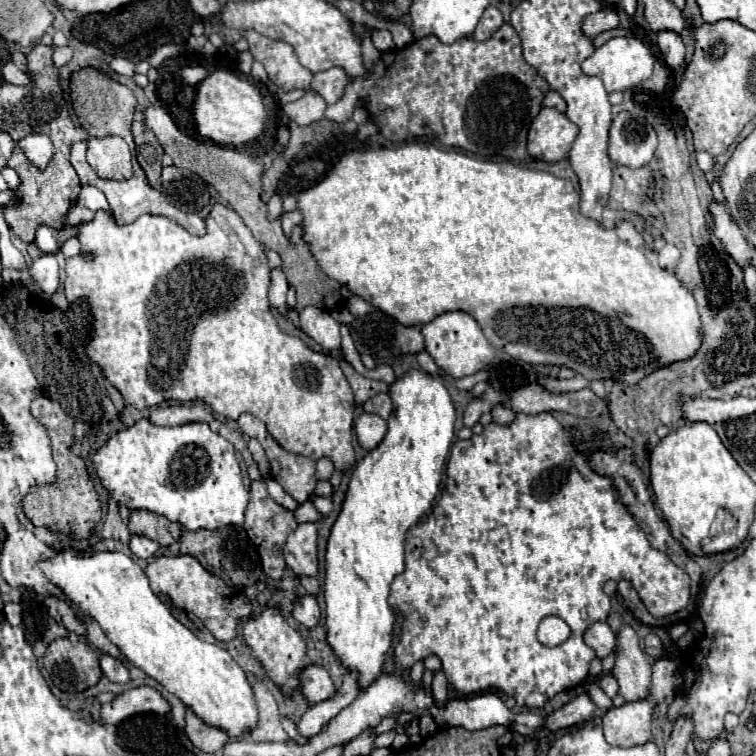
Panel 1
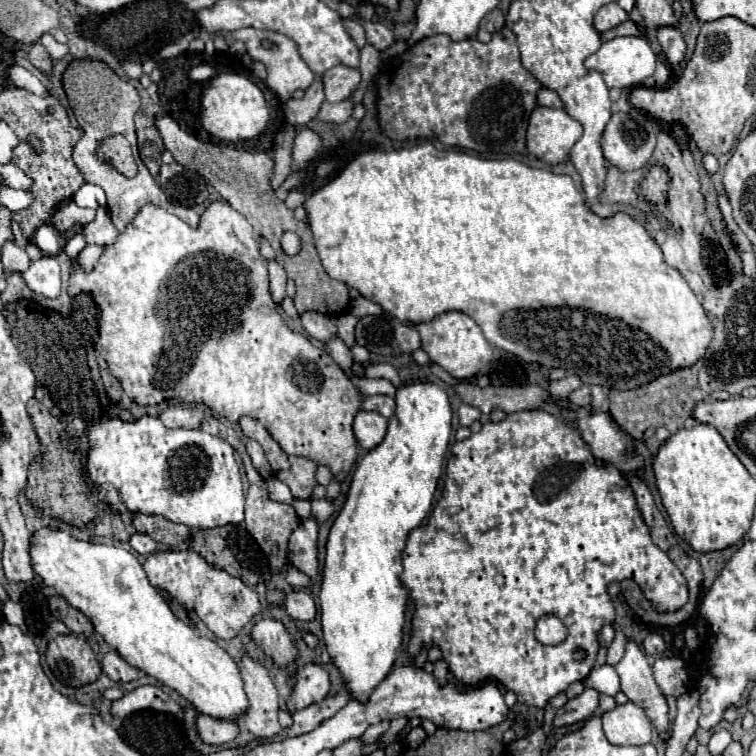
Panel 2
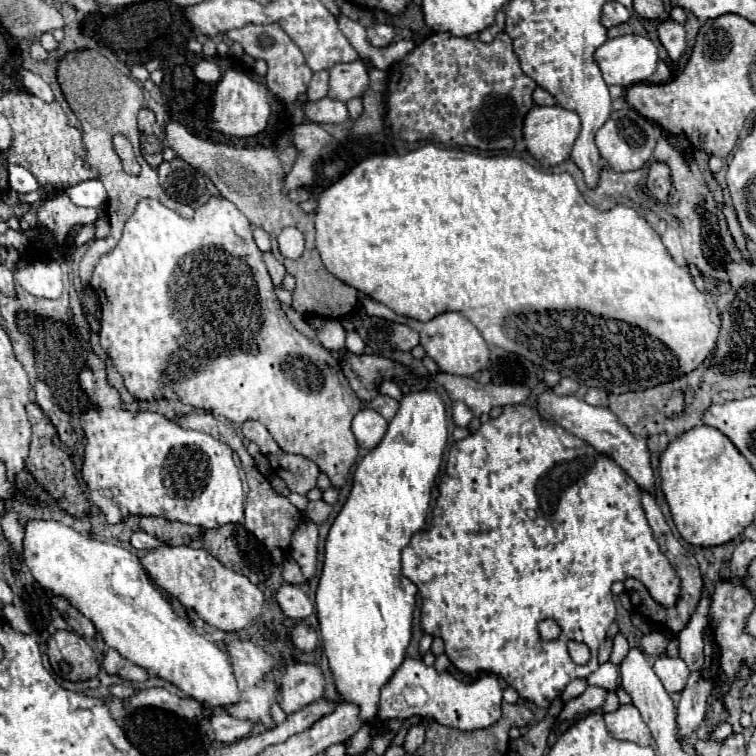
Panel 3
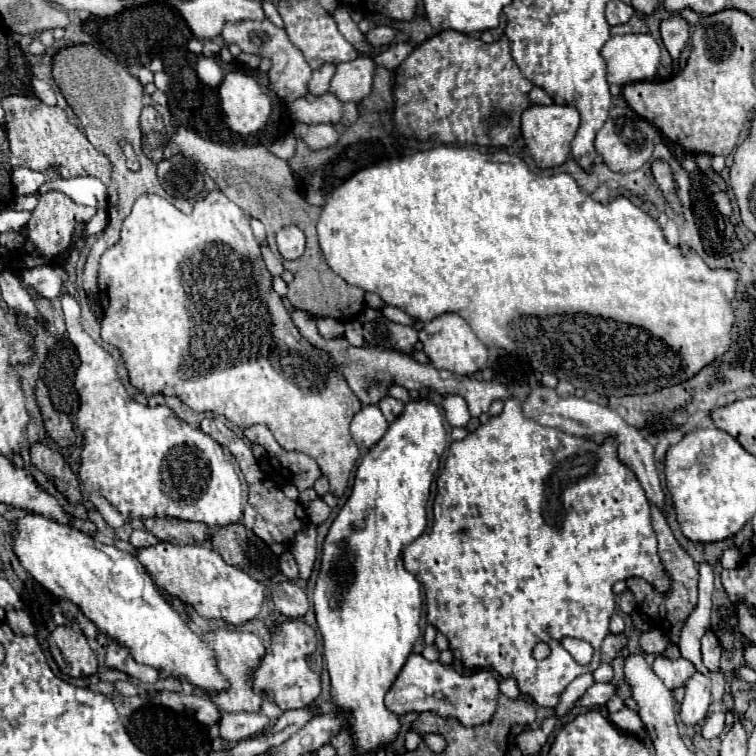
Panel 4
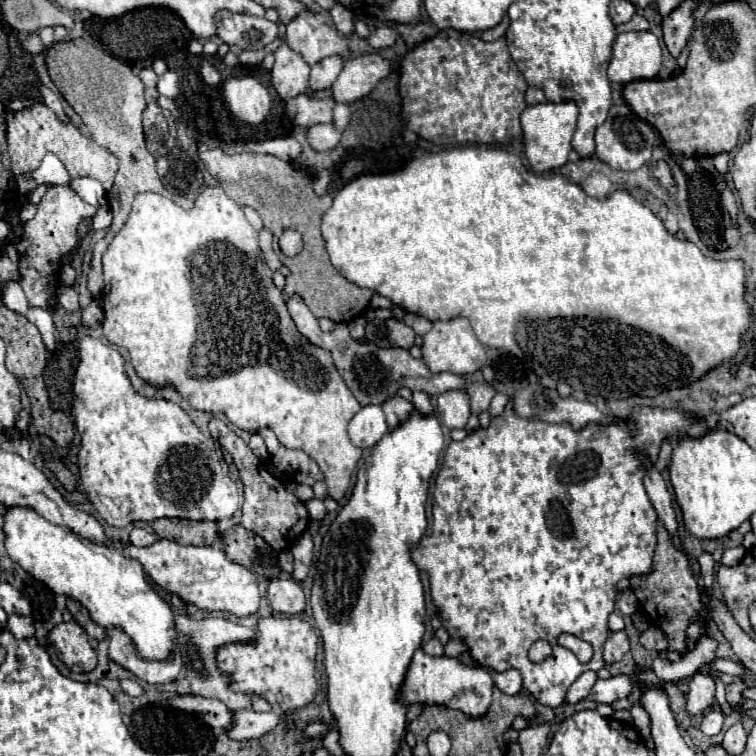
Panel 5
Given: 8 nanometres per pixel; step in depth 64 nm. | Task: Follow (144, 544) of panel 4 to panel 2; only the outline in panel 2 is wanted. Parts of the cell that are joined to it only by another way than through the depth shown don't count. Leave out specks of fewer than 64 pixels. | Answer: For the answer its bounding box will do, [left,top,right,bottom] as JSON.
[130,532,160,556]

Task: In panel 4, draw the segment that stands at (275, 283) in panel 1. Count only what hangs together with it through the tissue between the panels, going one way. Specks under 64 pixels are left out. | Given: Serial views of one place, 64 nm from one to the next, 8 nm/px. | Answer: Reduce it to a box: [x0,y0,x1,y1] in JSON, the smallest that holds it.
[262,244,284,274]

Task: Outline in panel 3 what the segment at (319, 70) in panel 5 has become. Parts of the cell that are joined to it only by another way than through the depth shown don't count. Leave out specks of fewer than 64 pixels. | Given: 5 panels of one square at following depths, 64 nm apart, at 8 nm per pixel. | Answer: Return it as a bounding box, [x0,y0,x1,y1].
[306,70,328,102]

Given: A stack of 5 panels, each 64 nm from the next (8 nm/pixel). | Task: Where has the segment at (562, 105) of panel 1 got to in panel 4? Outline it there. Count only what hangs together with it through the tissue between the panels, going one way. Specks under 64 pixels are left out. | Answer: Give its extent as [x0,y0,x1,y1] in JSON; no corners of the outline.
[528,86,552,104]

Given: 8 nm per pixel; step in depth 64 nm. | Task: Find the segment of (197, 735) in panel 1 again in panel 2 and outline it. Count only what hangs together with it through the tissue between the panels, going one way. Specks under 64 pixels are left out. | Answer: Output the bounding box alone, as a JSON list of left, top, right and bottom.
[198,716,240,746]

